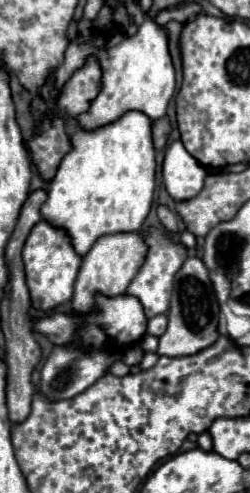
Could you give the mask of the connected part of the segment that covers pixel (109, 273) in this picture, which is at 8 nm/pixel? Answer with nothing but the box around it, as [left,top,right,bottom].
[73,233,147,313]

